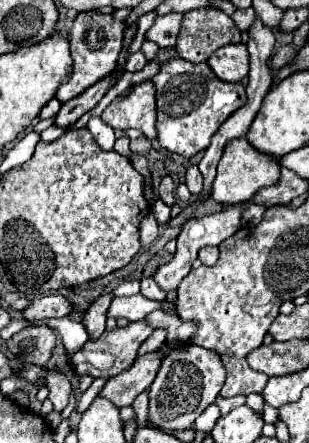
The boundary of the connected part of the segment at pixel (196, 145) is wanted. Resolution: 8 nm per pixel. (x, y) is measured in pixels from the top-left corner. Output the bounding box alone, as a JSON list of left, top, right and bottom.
[152,58,246,158]

